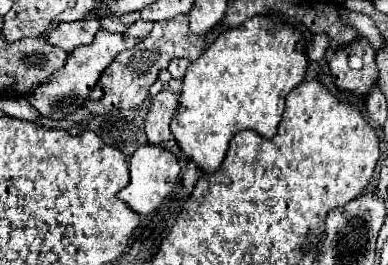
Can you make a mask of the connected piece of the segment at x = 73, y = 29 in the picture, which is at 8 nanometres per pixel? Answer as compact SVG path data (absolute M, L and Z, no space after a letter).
M75 20L75 22L59 22L49 34L47 40L53 46L63 48L65 52L71 52L77 46L85 46L93 42L95 32L99 30L97 20Z

